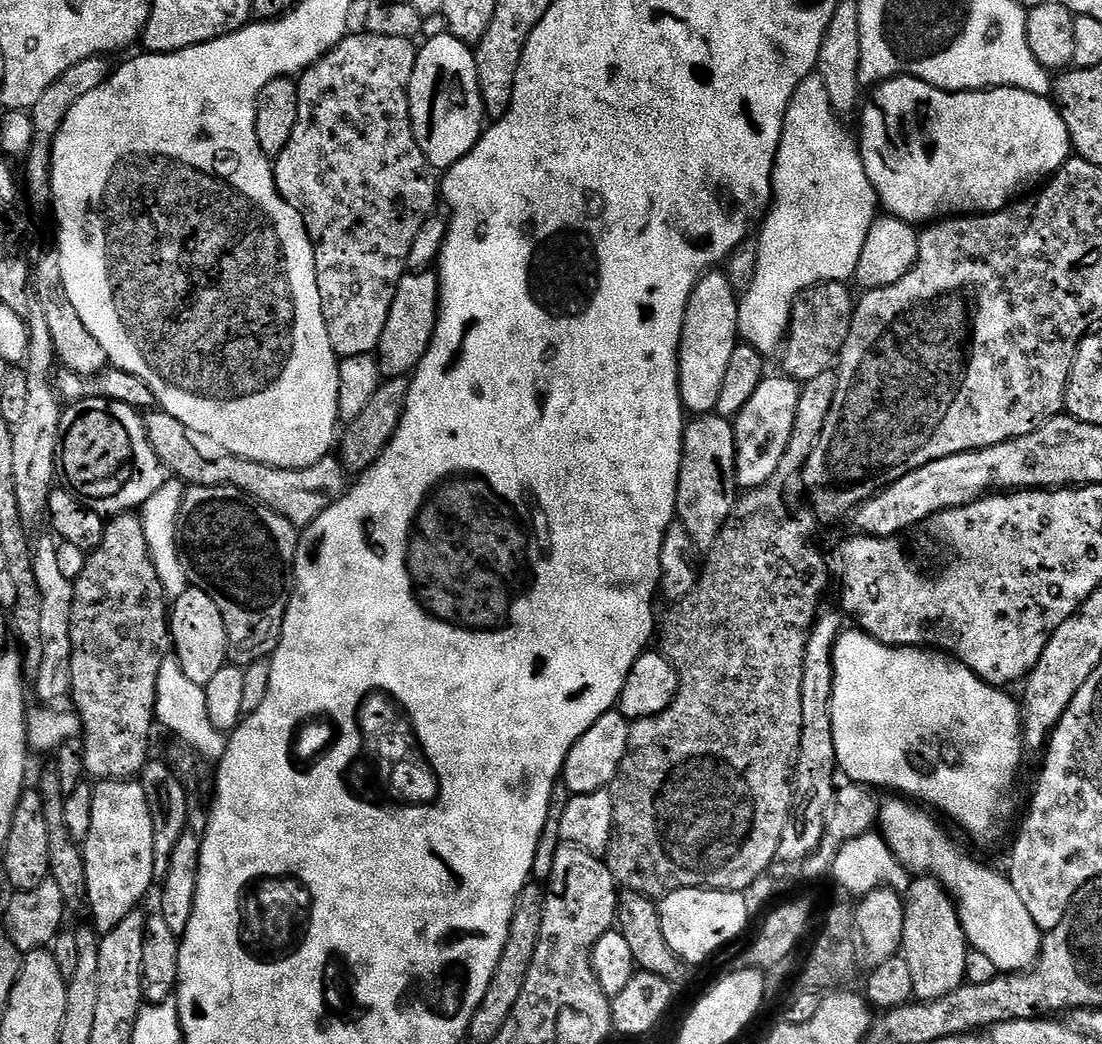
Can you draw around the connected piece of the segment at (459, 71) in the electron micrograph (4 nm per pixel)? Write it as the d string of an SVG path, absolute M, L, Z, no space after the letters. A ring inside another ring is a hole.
M445 34L445 36L432 36L423 45L419 45L416 54L416 65L414 66L414 74L412 75L412 81L408 87L408 101L412 107L412 126L416 129L416 140L422 146L422 150L428 156L429 162L431 162L433 169L436 170L447 170L452 165L457 164L463 156L470 154L470 150L473 146L480 141L480 137L486 127L486 109L484 107L484 94L480 89L480 68L476 64L477 53L472 52L467 43L461 40L460 37L451 34Z

